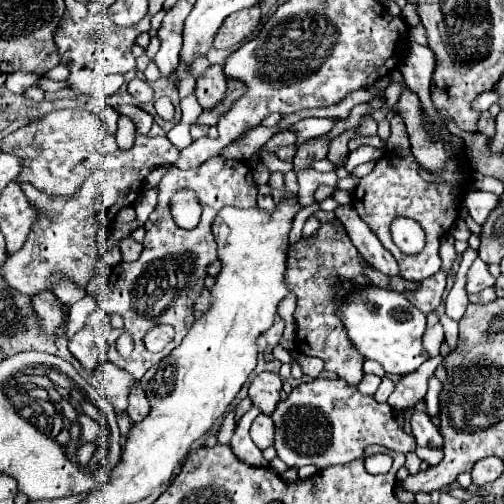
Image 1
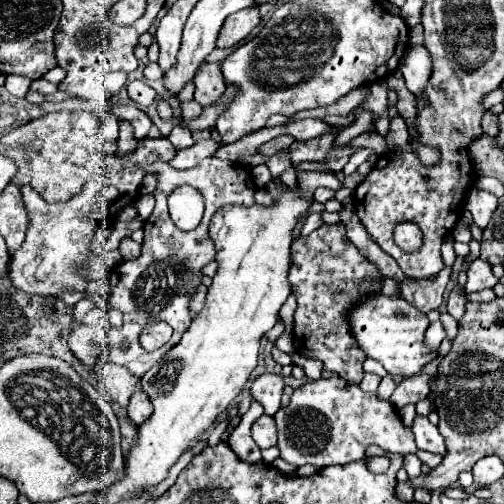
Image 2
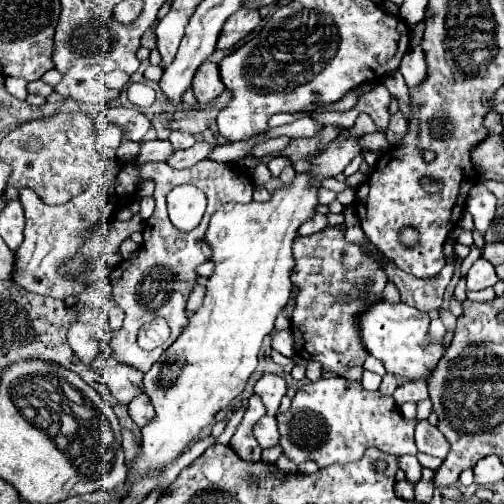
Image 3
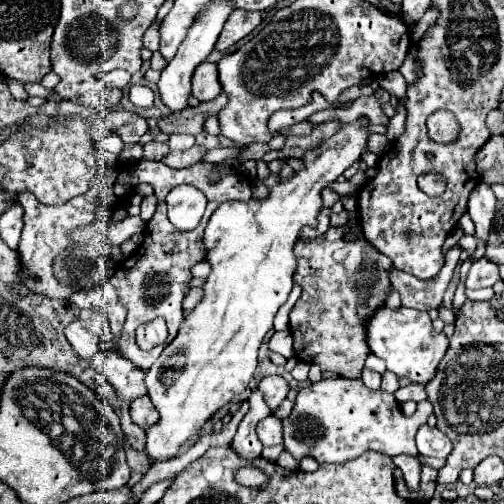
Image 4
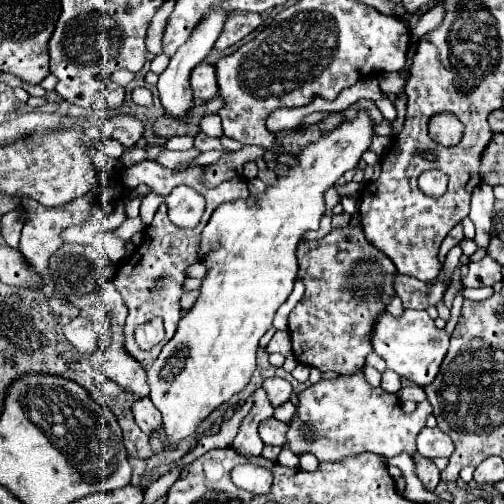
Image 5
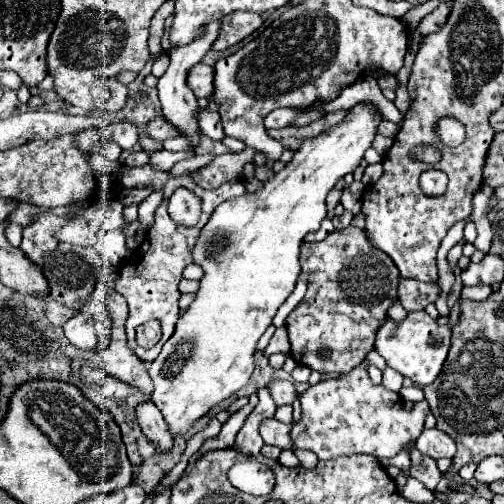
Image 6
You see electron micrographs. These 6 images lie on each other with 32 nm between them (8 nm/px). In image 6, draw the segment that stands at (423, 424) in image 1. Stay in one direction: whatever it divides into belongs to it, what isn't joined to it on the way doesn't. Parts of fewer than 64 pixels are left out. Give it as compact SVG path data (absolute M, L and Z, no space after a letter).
M424 428L422 434L416 440L416 448L424 454L424 456L432 456L432 458L452 458L456 452L456 444L454 440L440 432L438 428Z

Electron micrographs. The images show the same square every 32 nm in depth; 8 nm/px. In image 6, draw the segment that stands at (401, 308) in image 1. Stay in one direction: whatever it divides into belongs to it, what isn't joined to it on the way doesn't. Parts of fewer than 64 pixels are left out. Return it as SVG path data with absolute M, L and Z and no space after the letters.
M424 310L408 312L402 322L394 322L392 318L384 318L376 332L374 350L386 360L390 368L400 372L402 376L410 378L416 386L424 388L432 384L440 374L440 368L446 360L450 348L450 330L446 326L438 326L434 318L430 318Z

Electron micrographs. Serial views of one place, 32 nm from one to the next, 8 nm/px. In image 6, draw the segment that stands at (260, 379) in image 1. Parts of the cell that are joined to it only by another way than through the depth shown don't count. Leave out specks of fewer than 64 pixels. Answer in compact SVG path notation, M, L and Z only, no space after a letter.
M272 380L268 382L268 392L272 396L272 400L282 406L282 404L292 404L294 398L296 398L296 390L294 390L294 384L292 382L286 382L286 380Z

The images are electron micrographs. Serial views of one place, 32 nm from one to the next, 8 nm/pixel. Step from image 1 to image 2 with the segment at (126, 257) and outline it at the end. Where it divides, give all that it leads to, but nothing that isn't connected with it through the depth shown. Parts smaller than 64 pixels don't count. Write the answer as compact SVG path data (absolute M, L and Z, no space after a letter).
M124 238L124 240L120 242L120 254L122 254L124 260L134 260L134 258L138 258L138 256L140 256L140 250L142 250L142 246L140 246L138 242L134 242L132 238Z

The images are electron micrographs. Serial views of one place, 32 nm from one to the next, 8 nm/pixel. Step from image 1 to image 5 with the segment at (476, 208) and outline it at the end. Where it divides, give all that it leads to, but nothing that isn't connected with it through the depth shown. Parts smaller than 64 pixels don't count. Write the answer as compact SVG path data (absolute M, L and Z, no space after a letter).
M482 182L476 187L471 196L470 202L470 220L476 226L476 244L486 248L490 240L490 224L492 224L492 212L494 212L494 194L492 186Z

